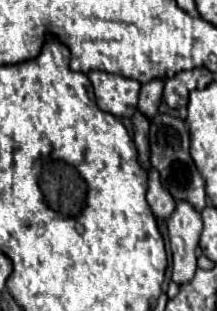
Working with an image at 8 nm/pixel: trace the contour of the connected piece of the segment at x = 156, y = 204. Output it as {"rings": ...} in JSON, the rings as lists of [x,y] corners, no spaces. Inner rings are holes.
{"rings":[[[155,169],[149,171],[149,189],[147,189],[147,203],[157,219],[167,221],[175,211],[175,199],[171,193],[159,183],[159,173]]]}

